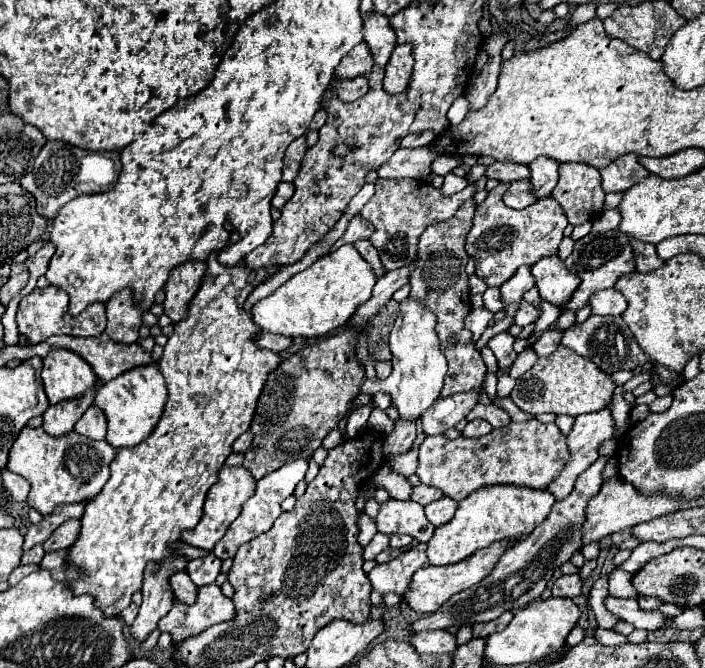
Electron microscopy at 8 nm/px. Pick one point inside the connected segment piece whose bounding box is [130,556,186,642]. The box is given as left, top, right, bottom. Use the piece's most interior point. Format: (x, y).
(157, 597)

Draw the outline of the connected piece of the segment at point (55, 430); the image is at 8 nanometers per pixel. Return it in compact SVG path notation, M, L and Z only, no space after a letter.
M96 380L94 388L90 392L86 392L86 396L80 400L62 400L56 406L50 406L44 412L44 424L42 424L44 430L56 438L68 434L74 428L74 424L78 422L78 418L92 406L92 400L102 384L104 384L102 380Z

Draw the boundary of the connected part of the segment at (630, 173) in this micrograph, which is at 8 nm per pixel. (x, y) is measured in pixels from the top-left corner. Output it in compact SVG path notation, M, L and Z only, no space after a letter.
M624 154L600 170L604 192L626 192L648 176L648 170L638 164L636 154Z

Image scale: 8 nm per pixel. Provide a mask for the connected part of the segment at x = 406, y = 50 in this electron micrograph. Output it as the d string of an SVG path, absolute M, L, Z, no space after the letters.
M410 44L396 46L384 70L386 70L384 90L388 94L406 92L408 80L412 76L412 46Z

